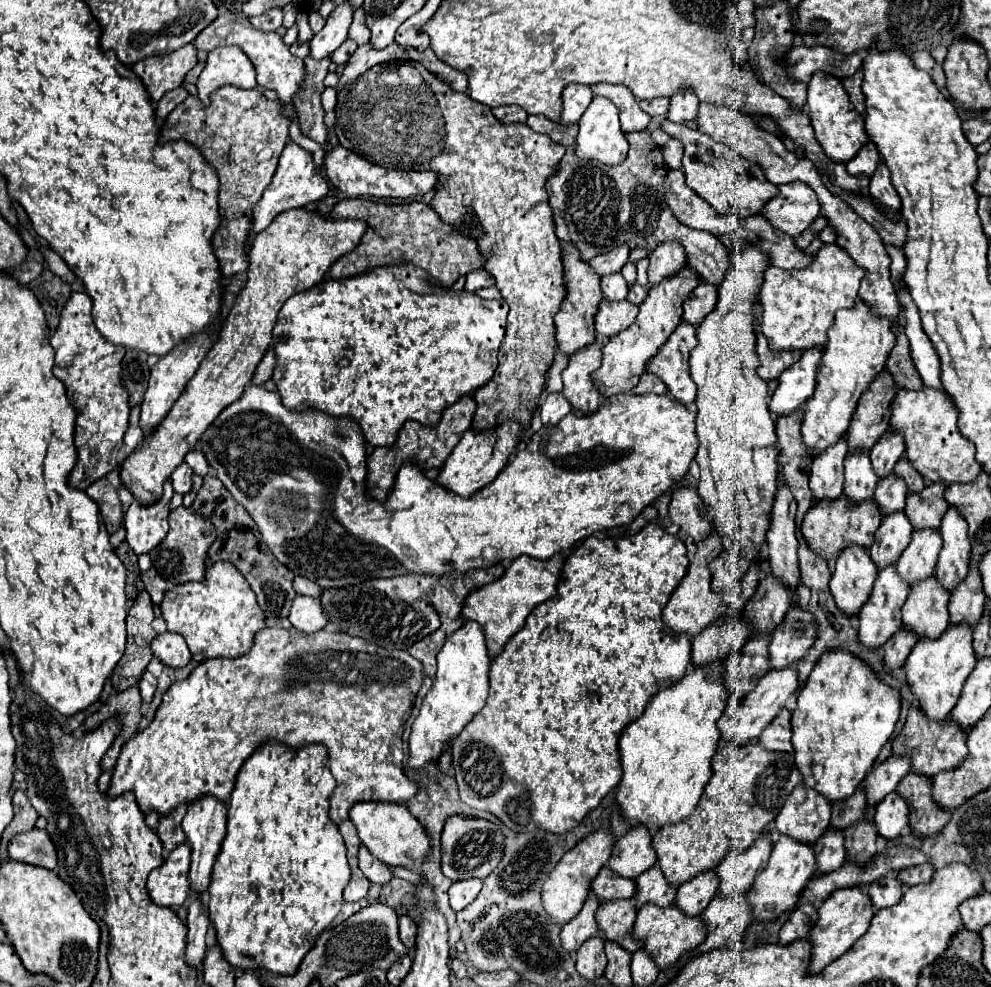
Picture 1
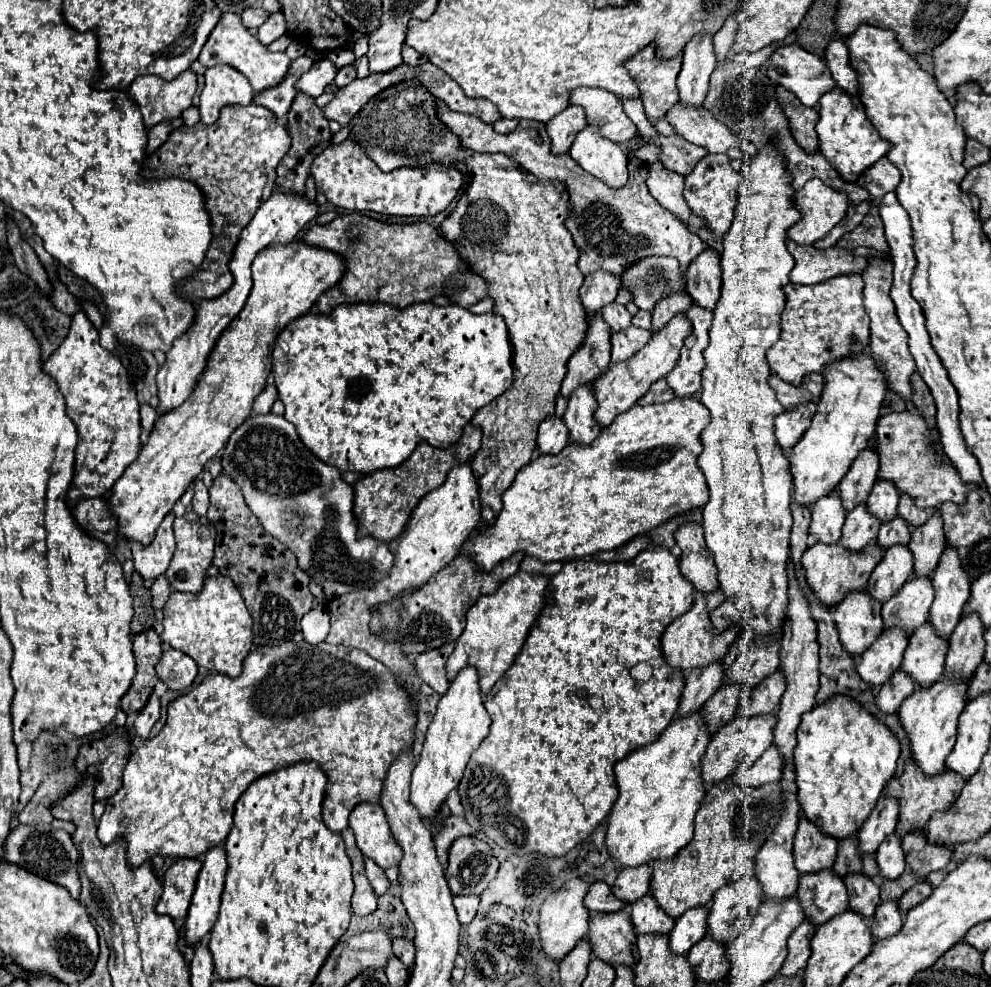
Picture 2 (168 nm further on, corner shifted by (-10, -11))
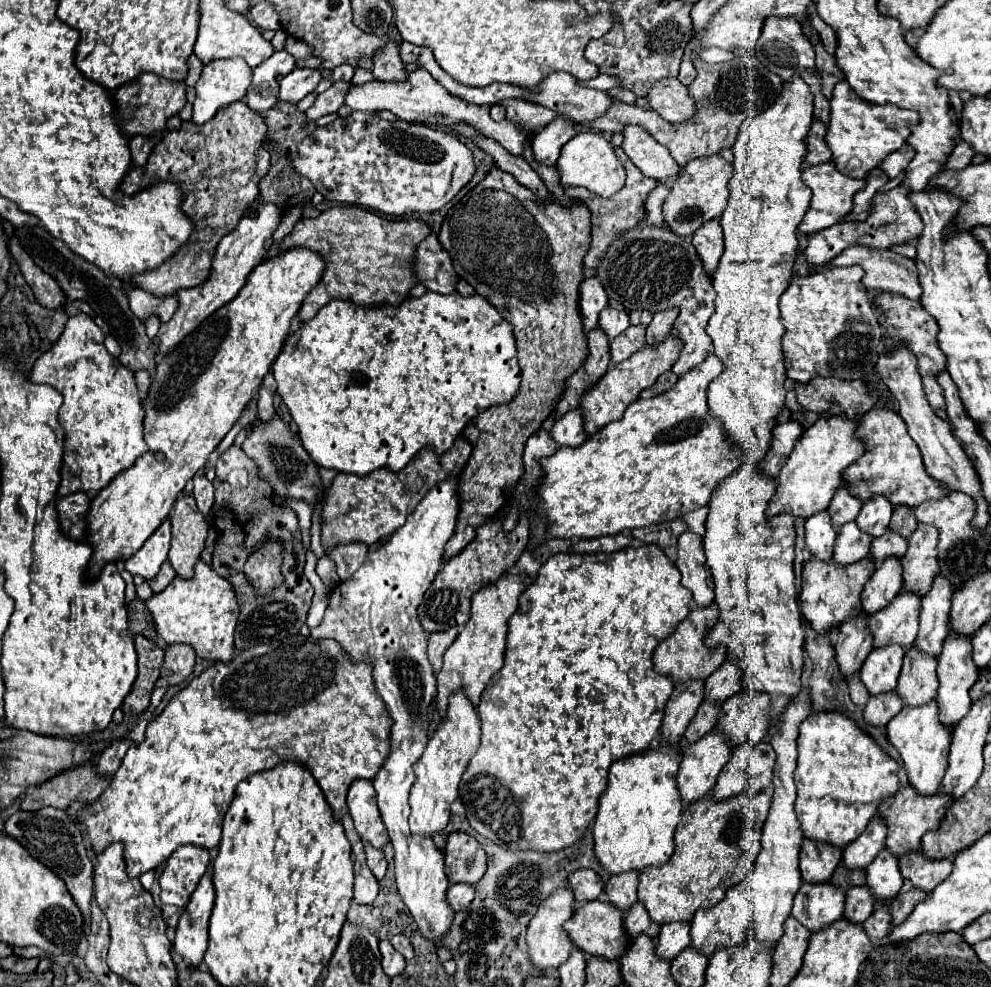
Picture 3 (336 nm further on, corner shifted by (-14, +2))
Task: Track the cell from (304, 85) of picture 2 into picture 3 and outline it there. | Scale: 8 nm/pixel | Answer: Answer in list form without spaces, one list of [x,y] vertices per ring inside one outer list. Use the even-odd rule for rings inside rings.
[[[296,67],[280,83],[280,101],[298,103],[300,99],[304,99],[308,93],[312,93],[318,87],[320,79],[322,79],[322,75],[318,69]]]

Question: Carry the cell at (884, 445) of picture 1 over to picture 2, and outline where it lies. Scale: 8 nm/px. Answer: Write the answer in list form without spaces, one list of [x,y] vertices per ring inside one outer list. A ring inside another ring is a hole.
[[[878,480],[872,488],[866,504],[870,504],[870,512],[874,512],[874,516],[878,516],[878,520],[886,522],[896,516],[898,498],[900,498],[898,488],[894,488],[892,482]]]

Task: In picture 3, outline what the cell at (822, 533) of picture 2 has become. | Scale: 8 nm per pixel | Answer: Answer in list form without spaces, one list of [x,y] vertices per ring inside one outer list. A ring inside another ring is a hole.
[[[820,511],[806,521],[806,547],[818,559],[830,559],[836,543],[836,529],[828,511]]]

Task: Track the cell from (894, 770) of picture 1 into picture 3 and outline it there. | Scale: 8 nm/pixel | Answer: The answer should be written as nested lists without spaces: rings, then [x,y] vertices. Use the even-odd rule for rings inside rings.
[[[876,813],[868,823],[866,831],[844,847],[846,849],[846,853],[842,851],[844,865],[852,869],[868,867],[872,859],[878,855],[878,851],[884,847],[884,839],[886,839],[886,821],[882,821],[882,815]]]

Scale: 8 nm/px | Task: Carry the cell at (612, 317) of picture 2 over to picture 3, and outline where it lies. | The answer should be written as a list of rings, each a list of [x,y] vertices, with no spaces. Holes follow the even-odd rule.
[[[606,307],[602,313],[600,313],[600,321],[598,321],[598,327],[612,339],[616,335],[620,335],[622,331],[626,331],[630,327],[630,317],[626,311],[620,311],[620,309],[614,309],[614,307]]]

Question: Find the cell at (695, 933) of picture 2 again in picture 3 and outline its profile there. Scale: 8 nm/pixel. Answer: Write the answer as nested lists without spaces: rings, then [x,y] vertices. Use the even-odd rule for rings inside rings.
[[[666,923],[660,929],[656,951],[662,959],[672,961],[680,951],[690,947],[690,923]]]

